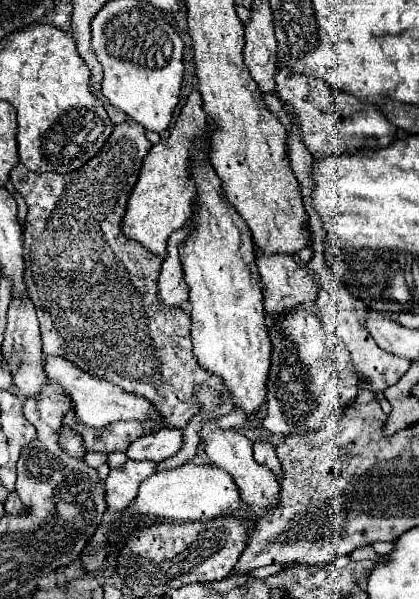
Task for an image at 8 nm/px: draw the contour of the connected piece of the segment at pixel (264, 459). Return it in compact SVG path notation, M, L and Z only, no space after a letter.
M254 441L254 459L260 465L270 467L276 475L280 473L280 461L276 457L276 447L268 441Z

